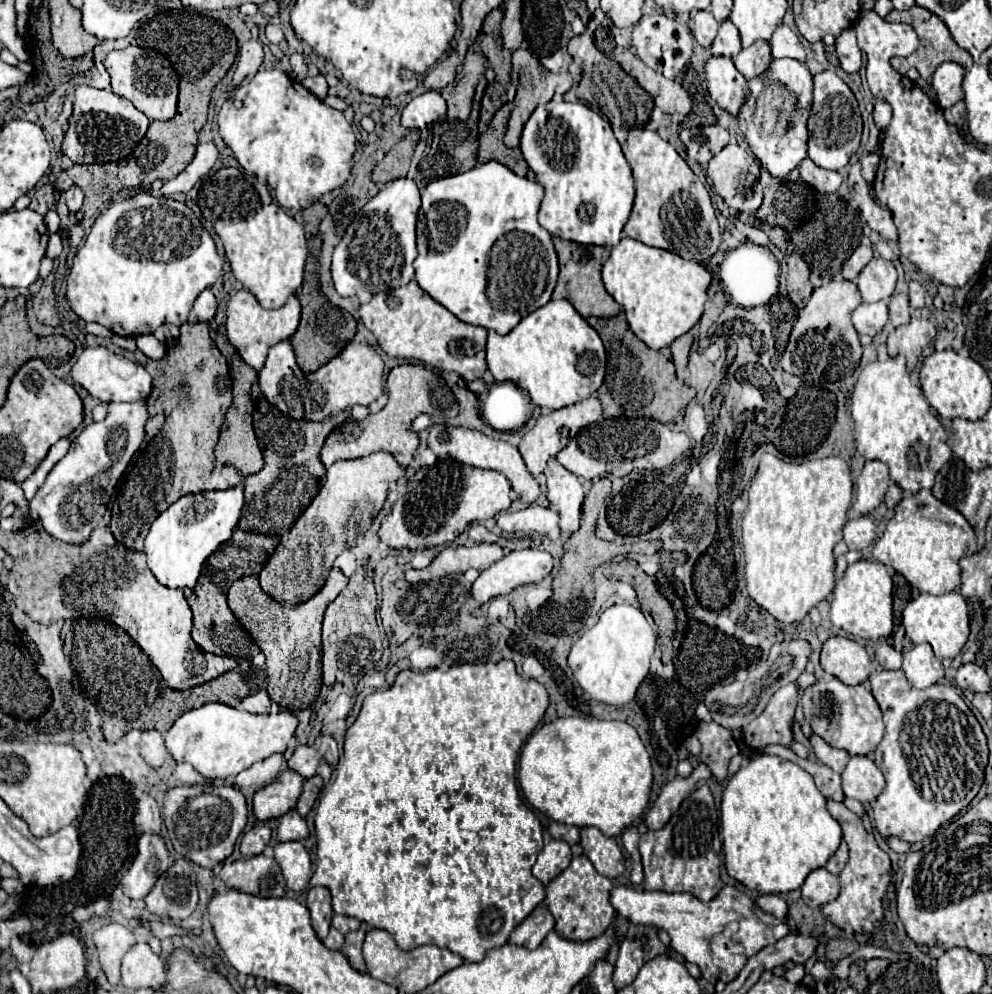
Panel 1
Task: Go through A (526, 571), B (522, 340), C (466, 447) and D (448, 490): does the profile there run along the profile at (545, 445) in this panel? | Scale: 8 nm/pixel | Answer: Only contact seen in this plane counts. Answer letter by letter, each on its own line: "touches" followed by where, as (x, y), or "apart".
A: apart
B: touches (573, 403)
C: touches (520, 452)
D: apart

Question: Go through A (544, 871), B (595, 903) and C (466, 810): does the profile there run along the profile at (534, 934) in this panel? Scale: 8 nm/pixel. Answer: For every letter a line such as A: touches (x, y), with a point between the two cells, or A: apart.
A: apart
B: touches (550, 913)
C: touches (523, 921)

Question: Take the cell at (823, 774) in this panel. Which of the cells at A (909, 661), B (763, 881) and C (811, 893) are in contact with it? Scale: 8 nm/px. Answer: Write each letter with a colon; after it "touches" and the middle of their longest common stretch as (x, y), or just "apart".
A: apart
B: touches (812, 779)
C: apart

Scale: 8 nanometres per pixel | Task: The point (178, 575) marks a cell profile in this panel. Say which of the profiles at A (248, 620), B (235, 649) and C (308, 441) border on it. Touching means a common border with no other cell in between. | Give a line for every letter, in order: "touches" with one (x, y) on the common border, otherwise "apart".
A: apart
B: touches (208, 557)
C: touches (243, 505)

